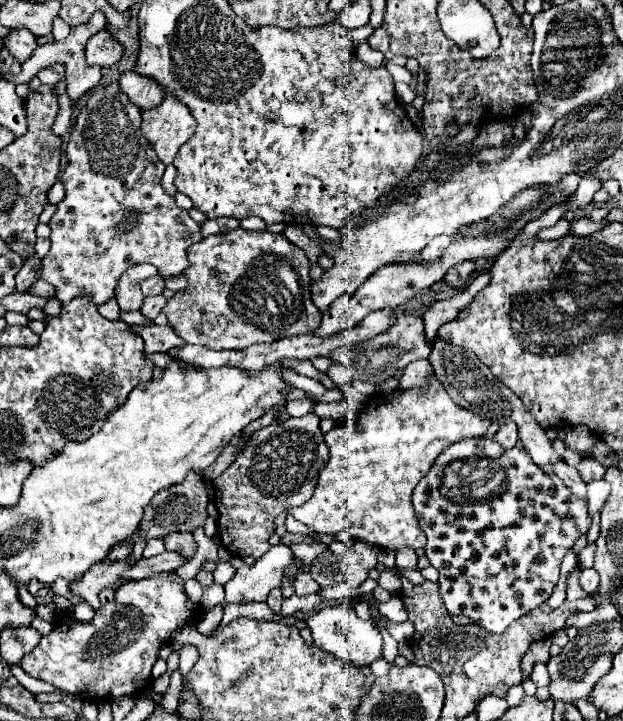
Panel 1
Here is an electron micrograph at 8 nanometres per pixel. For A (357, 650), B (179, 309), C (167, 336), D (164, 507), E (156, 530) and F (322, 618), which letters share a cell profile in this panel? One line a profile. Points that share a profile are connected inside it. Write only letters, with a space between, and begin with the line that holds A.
A F
B
C
D E

